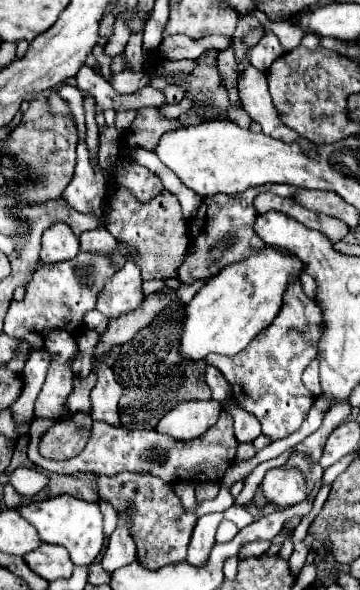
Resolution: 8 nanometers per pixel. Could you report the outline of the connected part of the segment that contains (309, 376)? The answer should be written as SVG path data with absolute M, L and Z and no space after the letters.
M313 360L313 366L309 366L303 374L303 382L305 386L315 394L319 396L323 390L321 390L321 380L319 380L319 366L317 366L317 360Z

